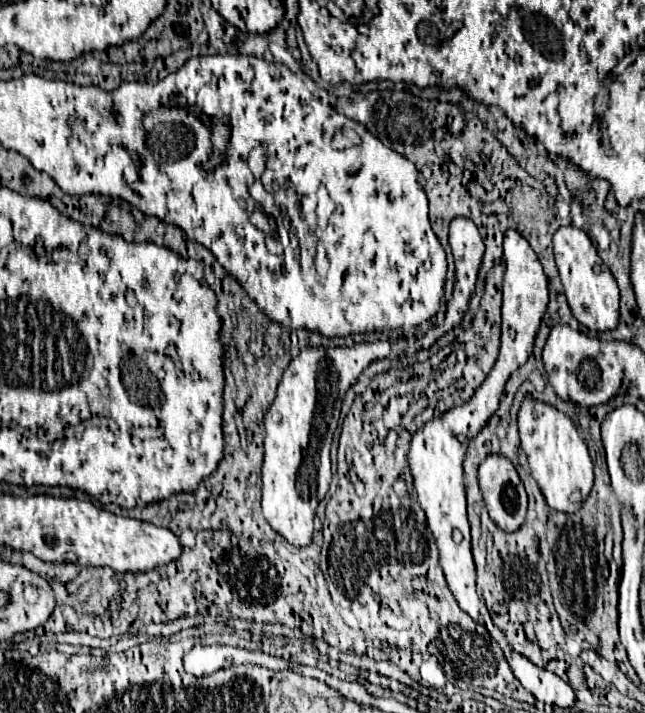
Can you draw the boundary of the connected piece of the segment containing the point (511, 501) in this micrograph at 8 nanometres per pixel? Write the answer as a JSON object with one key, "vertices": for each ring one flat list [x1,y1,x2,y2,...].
{"vertices":[[488,455,480,463,478,481,480,481,480,491,482,491,484,505,488,509,490,519,506,533,520,529,520,525,524,523,524,517,526,517,526,491,524,491,524,485,520,481,514,465,510,463,510,459,504,455]]}

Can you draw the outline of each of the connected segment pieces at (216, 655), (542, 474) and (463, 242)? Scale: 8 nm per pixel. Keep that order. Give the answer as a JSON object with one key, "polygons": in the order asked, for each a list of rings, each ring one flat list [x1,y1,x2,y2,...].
{"polygons":[[[194,647,190,653,184,655,184,667,188,673,202,677,202,675,212,675,214,671,228,667,228,659,232,661,234,657,234,647]],[[526,399,522,401,518,413,518,429,522,449,528,455,530,473,536,479,546,503,556,511,576,513,594,485,594,473,588,447,578,435,572,419,548,403]],[[456,217,452,221,452,225,450,225,450,247,452,247,454,263,456,263,456,285,454,285,452,301,450,301,448,311,446,311,446,319,442,323,444,333,452,331,454,327,458,327,462,323,462,317,468,311,468,303,470,303,470,297,474,293,474,285,476,285,476,279,478,279,478,269,480,269,480,263,482,263,482,257,484,257,484,239,482,239,482,235,480,235,480,231,478,231,478,227,474,225,472,219]]]}

